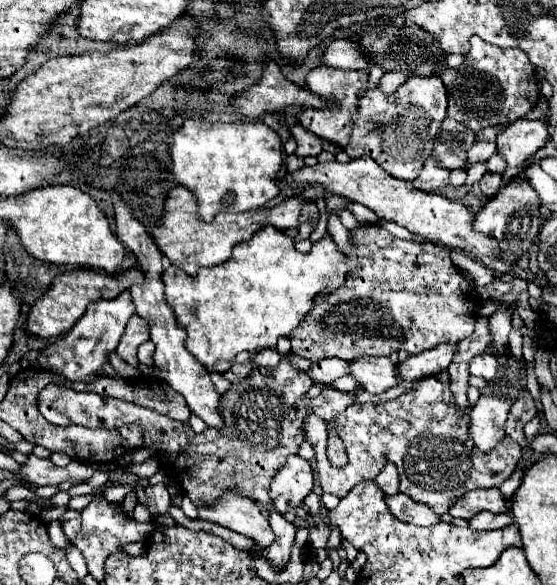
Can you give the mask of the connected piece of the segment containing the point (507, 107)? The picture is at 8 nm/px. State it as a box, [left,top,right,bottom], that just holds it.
[440,36,538,132]

